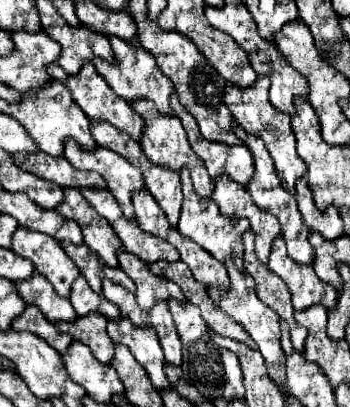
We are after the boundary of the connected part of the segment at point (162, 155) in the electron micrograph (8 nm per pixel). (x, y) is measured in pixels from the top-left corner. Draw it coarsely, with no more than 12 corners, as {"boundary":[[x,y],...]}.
{"boundary":[[135,101],[143,117],[141,149],[151,163],[187,167],[201,197],[213,183],[175,115]]}

